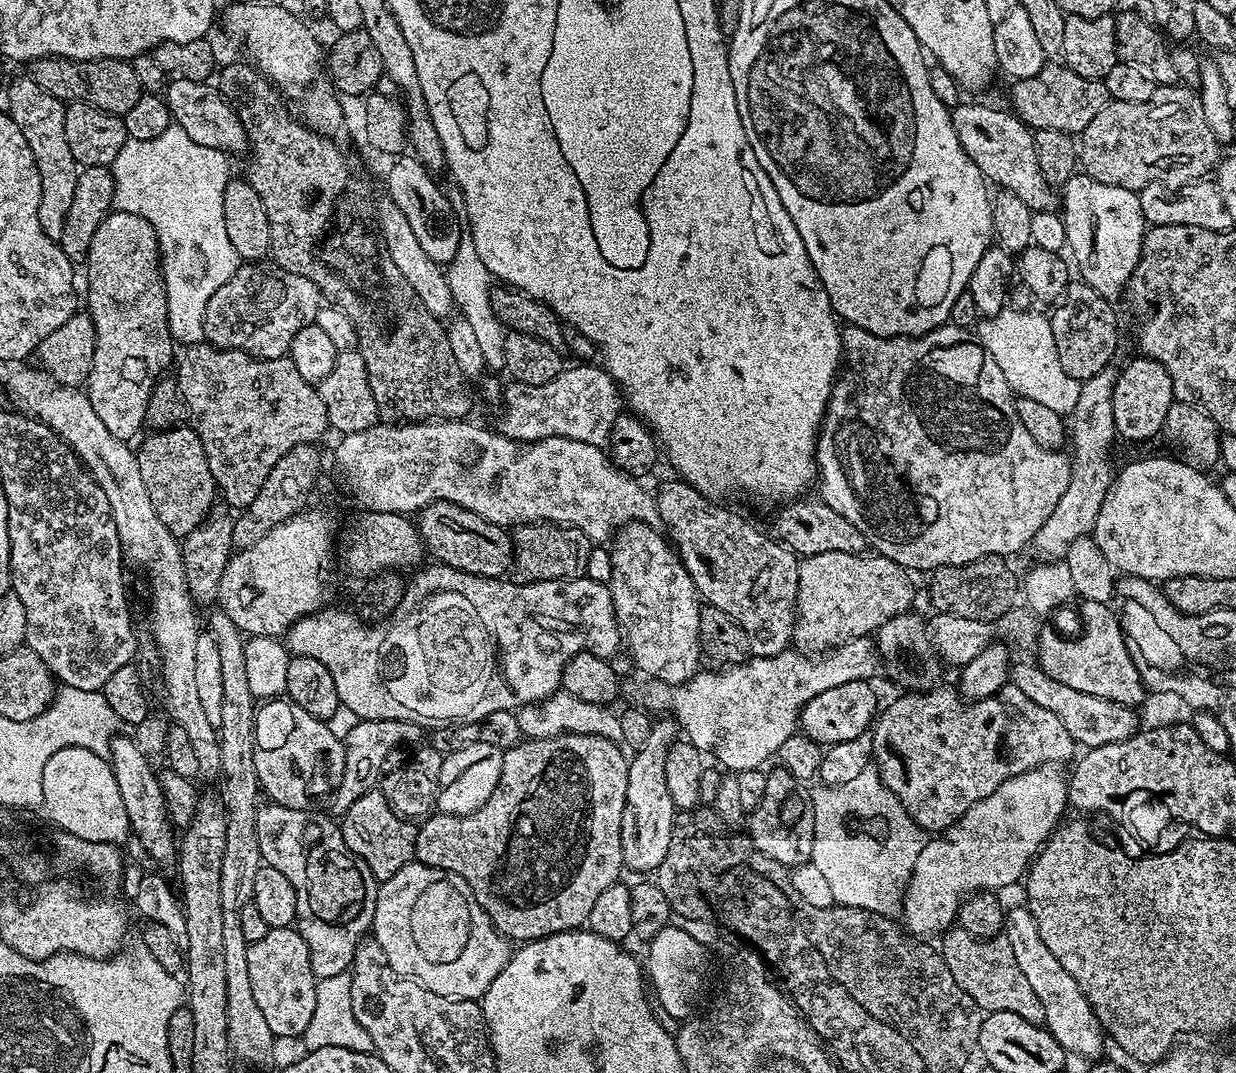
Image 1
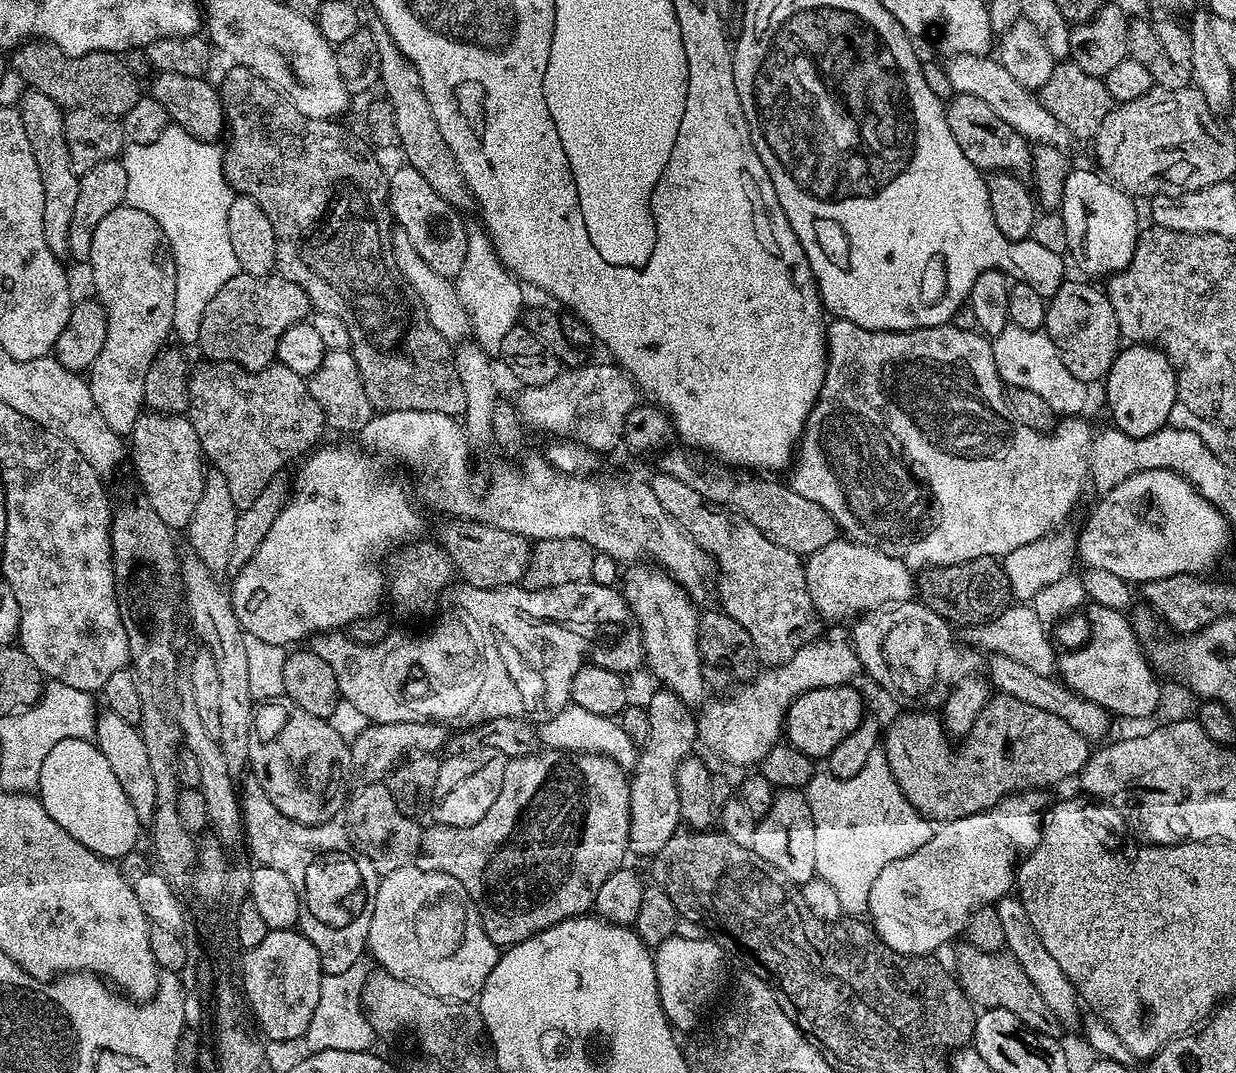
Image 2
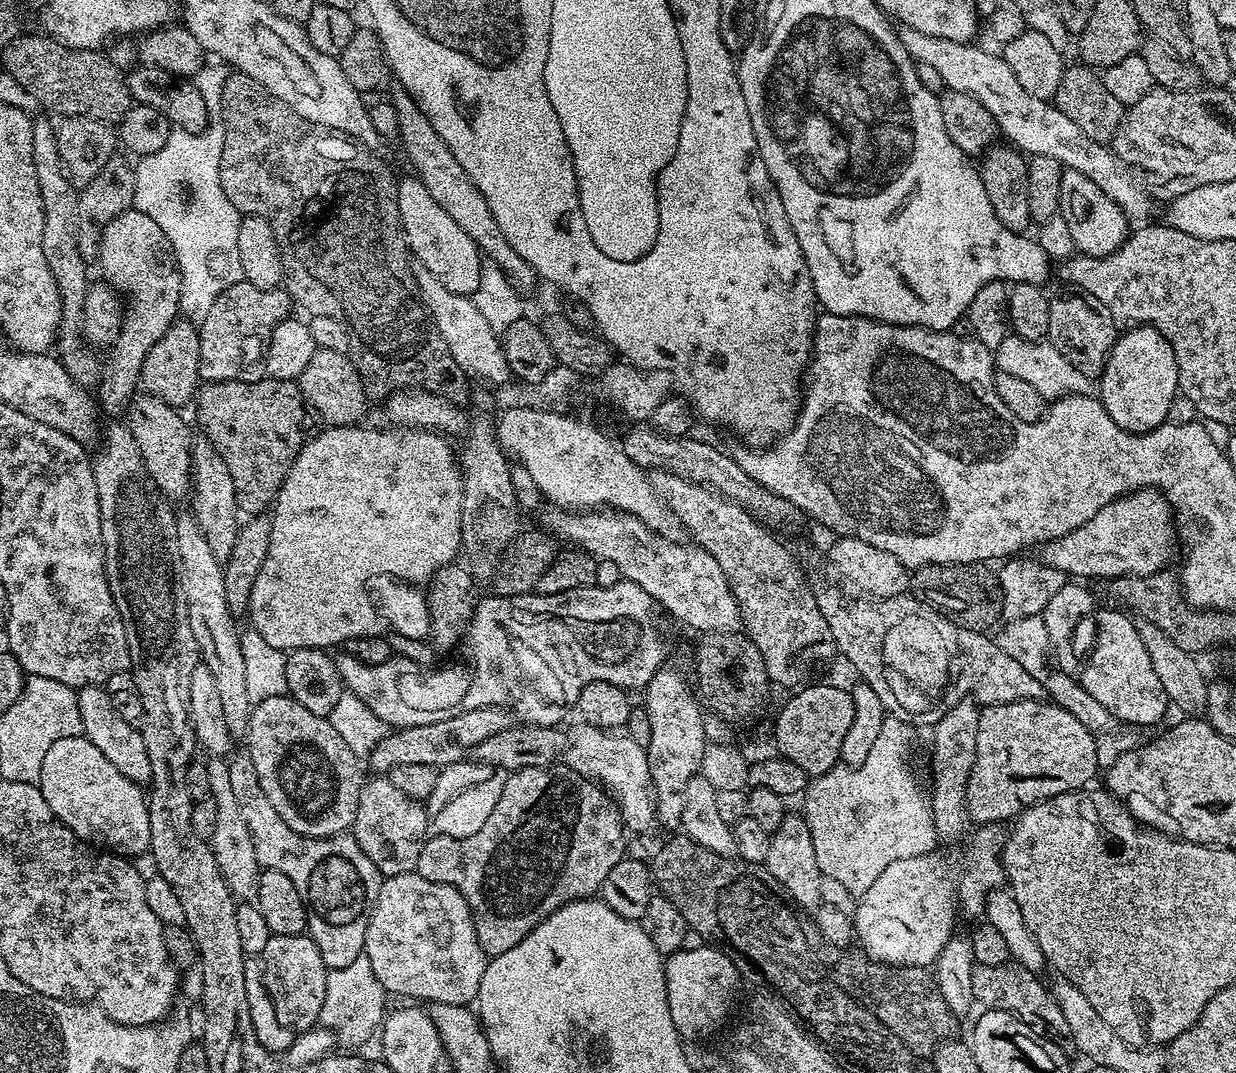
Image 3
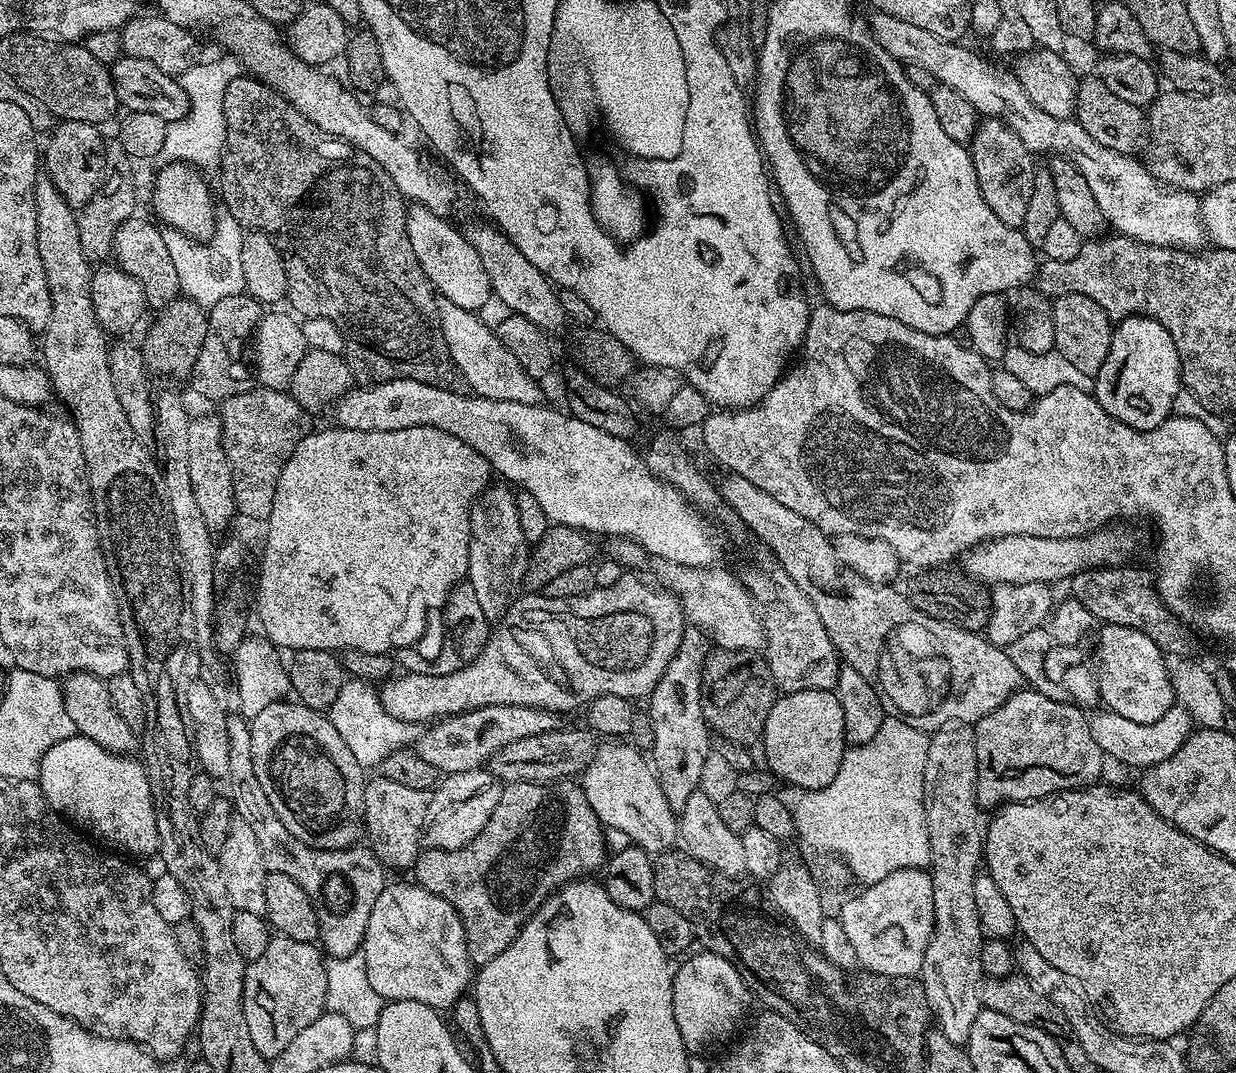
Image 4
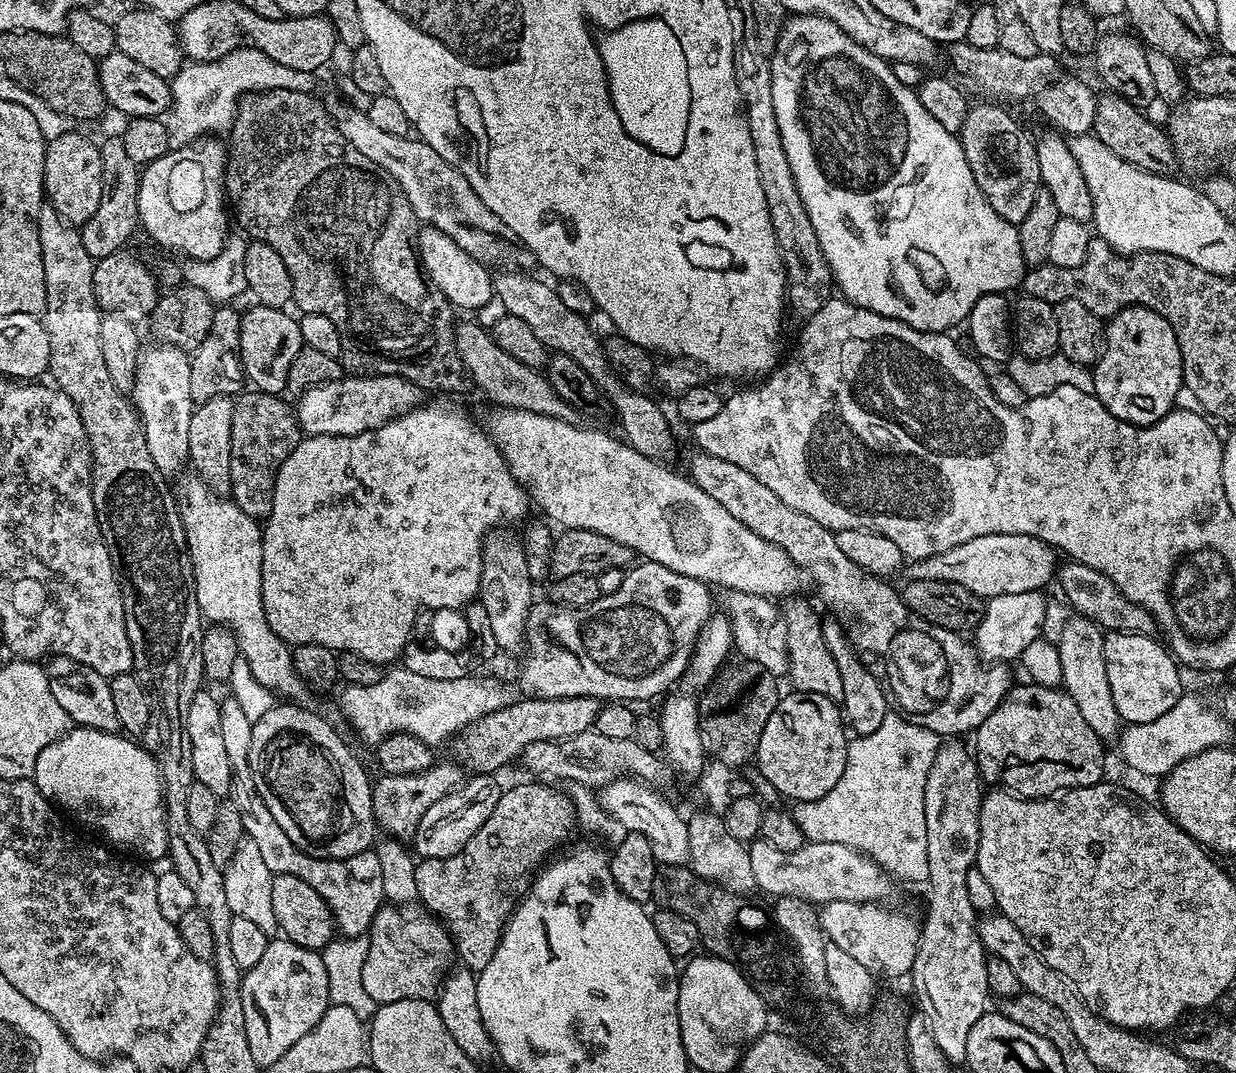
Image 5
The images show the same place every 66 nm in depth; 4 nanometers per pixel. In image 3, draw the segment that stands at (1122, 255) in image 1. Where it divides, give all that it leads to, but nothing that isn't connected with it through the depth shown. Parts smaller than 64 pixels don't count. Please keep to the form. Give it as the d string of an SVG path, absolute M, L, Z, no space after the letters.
M1064 168L1060 194L1060 215L1066 219L1076 249L1081 255L1104 257L1121 247L1130 231L1127 216L1090 178L1073 168Z

